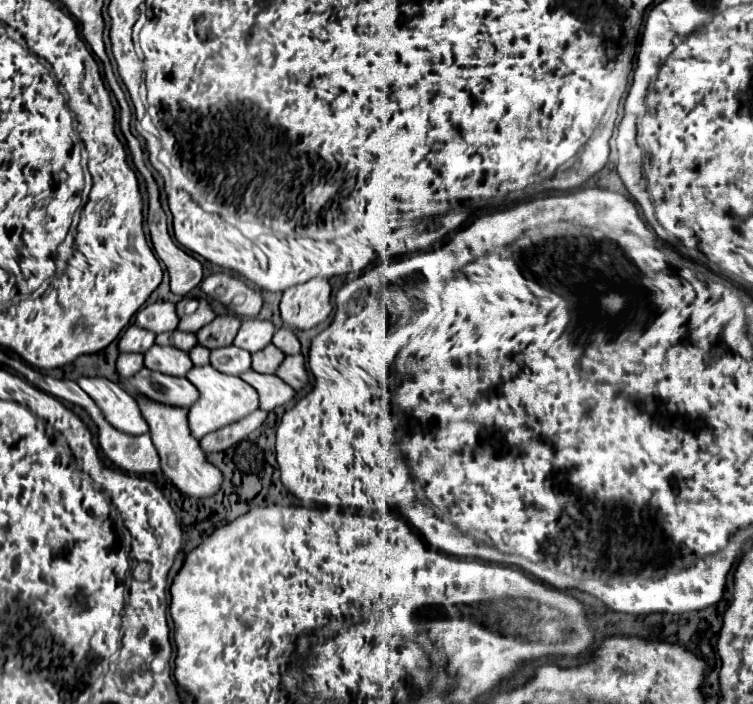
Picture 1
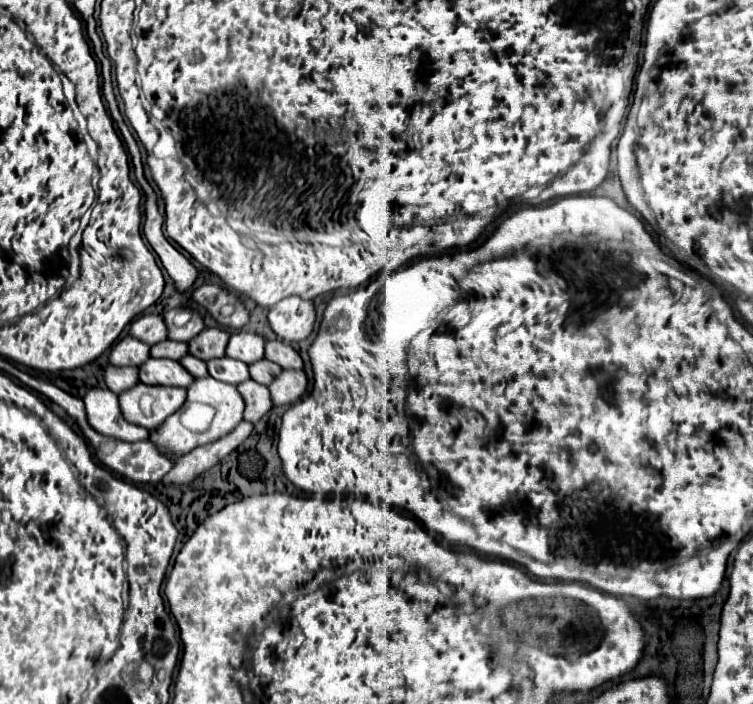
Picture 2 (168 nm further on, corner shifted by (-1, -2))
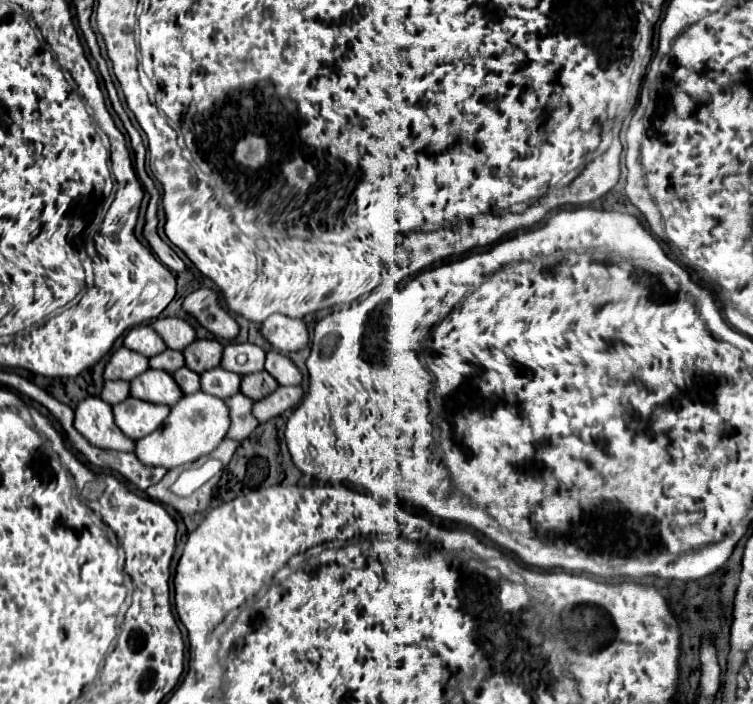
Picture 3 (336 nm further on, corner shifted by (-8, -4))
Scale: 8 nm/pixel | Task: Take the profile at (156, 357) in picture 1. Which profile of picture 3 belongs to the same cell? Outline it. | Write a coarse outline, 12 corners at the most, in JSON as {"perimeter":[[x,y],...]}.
{"perimeter":[[146,370],[132,382],[132,396],[174,406],[184,396],[170,372]]}

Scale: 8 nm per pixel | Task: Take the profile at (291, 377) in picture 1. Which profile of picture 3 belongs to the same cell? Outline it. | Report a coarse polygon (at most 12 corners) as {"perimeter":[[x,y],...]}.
{"perimeter":[[278,386],[258,400],[260,422],[280,416],[304,398],[302,386]]}

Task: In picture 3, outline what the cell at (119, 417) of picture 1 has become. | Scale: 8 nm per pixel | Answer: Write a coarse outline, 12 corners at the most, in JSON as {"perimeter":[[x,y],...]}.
{"perimeter":[[112,404],[76,406],[76,430],[100,448],[136,450],[116,428]]}

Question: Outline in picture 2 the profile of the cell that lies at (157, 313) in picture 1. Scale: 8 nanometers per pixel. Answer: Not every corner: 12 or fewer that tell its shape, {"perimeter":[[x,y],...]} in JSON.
{"perimeter":[[159,314],[133,320],[129,334],[149,346],[167,340]]}

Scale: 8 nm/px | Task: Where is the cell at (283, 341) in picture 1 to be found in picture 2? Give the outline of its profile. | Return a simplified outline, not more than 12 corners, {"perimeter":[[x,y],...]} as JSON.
{"perimeter":[[281,340],[267,342],[265,358],[301,370],[299,354]]}

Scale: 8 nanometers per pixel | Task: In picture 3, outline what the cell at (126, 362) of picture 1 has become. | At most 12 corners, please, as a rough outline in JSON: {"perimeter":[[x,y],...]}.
{"perimeter":[[108,380],[100,396],[118,404],[130,396],[130,382]]}

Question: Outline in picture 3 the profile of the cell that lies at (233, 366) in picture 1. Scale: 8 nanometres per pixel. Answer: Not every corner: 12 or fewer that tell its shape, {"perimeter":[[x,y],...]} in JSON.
{"perimeter":[[218,366],[202,374],[202,390],[220,398],[240,392],[240,374]]}

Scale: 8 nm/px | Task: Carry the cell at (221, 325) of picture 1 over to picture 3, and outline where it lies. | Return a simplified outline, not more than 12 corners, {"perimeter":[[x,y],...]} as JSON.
{"perimeter":[[196,340],[184,350],[186,366],[204,372],[220,366],[224,346]]}

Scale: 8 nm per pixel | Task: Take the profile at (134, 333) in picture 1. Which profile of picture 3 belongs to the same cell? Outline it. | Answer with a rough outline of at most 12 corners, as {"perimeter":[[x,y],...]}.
{"perimeter":[[126,346],[106,364],[106,380],[132,380],[148,370],[148,358]]}

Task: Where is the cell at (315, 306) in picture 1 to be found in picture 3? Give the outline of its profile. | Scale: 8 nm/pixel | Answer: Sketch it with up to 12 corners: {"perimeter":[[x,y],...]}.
{"perimeter":[[272,314],[264,338],[280,352],[302,350],[310,336],[302,318]]}

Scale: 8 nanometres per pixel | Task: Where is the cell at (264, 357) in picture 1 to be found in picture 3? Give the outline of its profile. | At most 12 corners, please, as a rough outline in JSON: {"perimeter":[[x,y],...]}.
{"perimeter":[[266,370],[242,376],[242,392],[262,400],[278,388]]}

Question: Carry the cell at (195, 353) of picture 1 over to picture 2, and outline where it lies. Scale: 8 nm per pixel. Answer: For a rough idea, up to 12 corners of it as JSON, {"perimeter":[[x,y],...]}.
{"perimeter":[[191,354],[181,364],[193,378],[205,378],[207,366]]}

